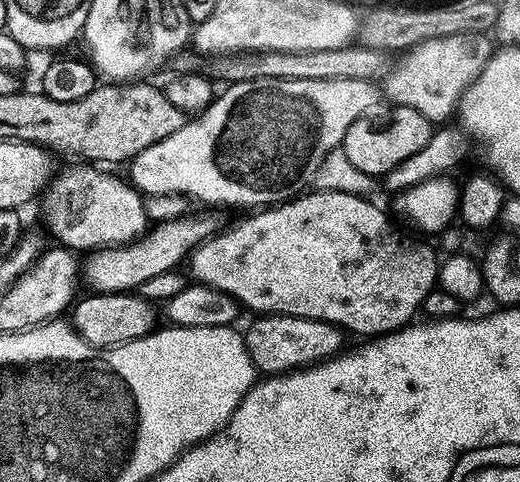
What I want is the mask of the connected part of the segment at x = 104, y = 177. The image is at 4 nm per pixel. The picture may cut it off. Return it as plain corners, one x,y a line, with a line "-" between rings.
93,167
87,191
81,195
65,195
63,215
59,215
57,221
49,222
50,228
55,233
59,232
64,246
75,251
79,248
91,251
98,245
107,247
112,243
130,243
148,228
147,213
143,210
144,198
134,184
124,181
111,173
104,173
102,168

